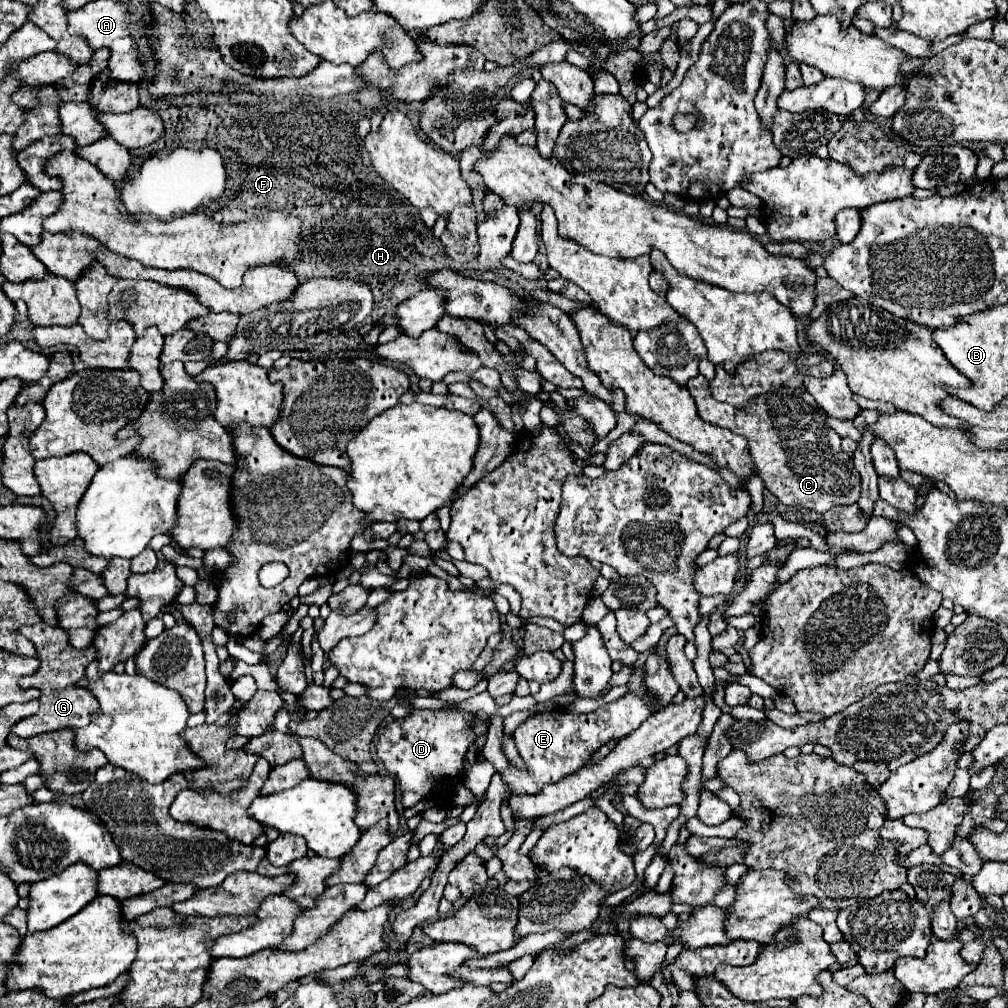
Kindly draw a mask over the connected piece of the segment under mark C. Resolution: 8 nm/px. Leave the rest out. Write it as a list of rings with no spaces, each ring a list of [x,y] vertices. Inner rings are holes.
[[[703,375],[689,379],[687,389],[697,403],[699,417],[703,421],[717,425],[717,427],[725,427],[749,441],[749,451],[751,451],[751,459],[757,467],[757,473],[763,479],[765,487],[777,497],[779,503],[783,503],[787,507],[795,507],[795,509],[817,511],[817,513],[825,513],[837,505],[857,503],[857,499],[861,495],[861,475],[853,467],[853,459],[847,453],[843,453],[841,437],[833,429],[829,429],[829,425],[827,425],[829,415],[825,415],[825,411],[811,399],[809,393],[771,391],[771,395],[761,395],[759,399],[753,399],[747,409],[739,411],[735,407],[729,407],[727,403],[715,401],[709,391],[709,381]]]

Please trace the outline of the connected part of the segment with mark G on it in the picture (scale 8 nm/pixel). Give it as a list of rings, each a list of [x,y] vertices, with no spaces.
[[[37,623],[37,625],[27,625],[19,629],[37,649],[37,659],[41,661],[39,669],[33,675],[27,675],[23,679],[19,679],[19,687],[29,689],[35,687],[41,691],[39,695],[39,711],[31,717],[21,719],[19,723],[13,725],[13,733],[27,739],[33,735],[41,735],[41,733],[49,733],[49,731],[59,731],[59,729],[77,729],[77,727],[85,727],[91,721],[91,715],[99,711],[99,701],[81,687],[75,687],[75,683],[85,677],[85,667],[87,663],[91,663],[91,659],[95,659],[95,651],[89,649],[75,649],[69,647],[69,639],[67,633],[59,627],[51,627],[47,623]]]

